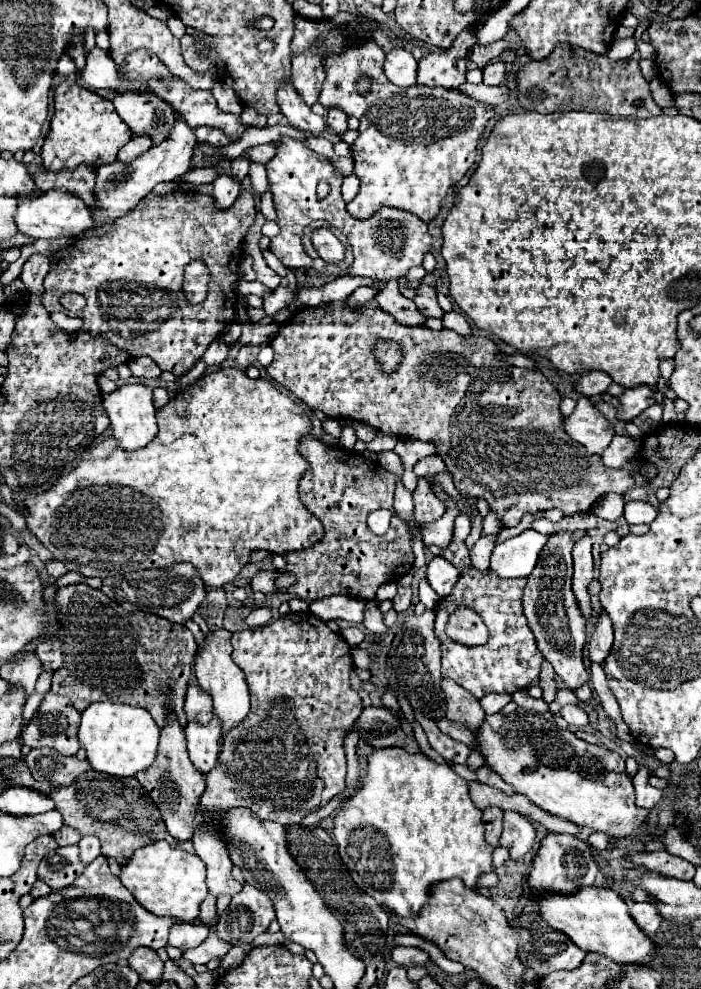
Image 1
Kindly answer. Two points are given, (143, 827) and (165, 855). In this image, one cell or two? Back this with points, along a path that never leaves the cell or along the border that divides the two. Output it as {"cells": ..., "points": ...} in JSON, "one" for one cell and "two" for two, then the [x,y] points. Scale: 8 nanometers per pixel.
{"cells":"two","points":[[122,866],[127,865],[137,849],[155,843],[155,841],[165,840],[172,846],[176,846]]}

